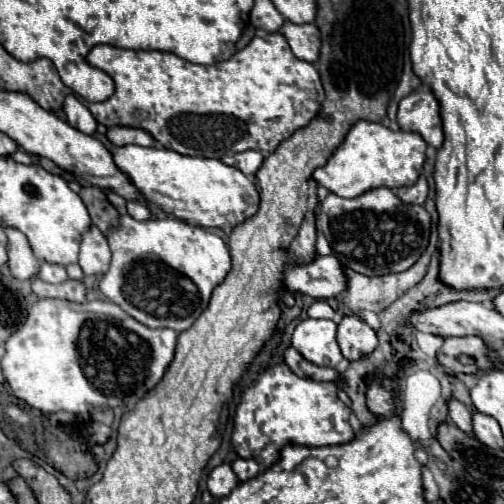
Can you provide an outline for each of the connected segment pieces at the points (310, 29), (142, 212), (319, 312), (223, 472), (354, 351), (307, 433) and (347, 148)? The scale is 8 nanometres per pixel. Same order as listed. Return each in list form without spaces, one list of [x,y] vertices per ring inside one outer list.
[[[285,22],[283,34],[289,40],[289,46],[293,54],[305,62],[315,62],[319,58],[319,48],[321,48],[321,38],[319,30],[313,24],[291,24]]]
[[[127,202],[127,214],[133,216],[135,220],[141,220],[141,222],[151,218],[151,210],[143,204],[137,204],[137,202]]]
[[[319,300],[309,307],[307,315],[308,317],[315,319],[334,319],[336,311],[333,310],[324,300]]]
[[[221,464],[217,466],[207,480],[207,488],[213,494],[213,498],[225,498],[231,494],[231,490],[239,484],[235,472],[231,470],[229,464]]]
[[[345,316],[339,322],[337,342],[339,342],[341,354],[349,362],[353,362],[369,356],[377,348],[377,334],[367,322],[359,320],[357,316]]]
[[[283,362],[269,366],[239,396],[231,434],[237,456],[255,460],[261,468],[271,468],[279,460],[281,450],[289,444],[317,448],[351,442],[355,438],[349,424],[353,410],[339,400],[337,392],[335,382],[299,378]]]
[[[359,120],[325,166],[313,172],[313,180],[341,198],[357,198],[373,188],[399,188],[411,186],[421,172],[425,162],[427,144],[419,134],[413,132],[393,132],[391,128],[367,120]]]

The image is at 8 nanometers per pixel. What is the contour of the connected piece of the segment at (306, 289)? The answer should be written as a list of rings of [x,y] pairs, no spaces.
[[[315,256],[307,264],[287,268],[283,272],[283,286],[287,292],[301,292],[313,298],[339,298],[347,290],[345,266],[331,256]]]

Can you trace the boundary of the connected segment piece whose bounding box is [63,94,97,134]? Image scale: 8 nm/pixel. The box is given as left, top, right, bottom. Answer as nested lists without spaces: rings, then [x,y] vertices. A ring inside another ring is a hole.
[[[69,94],[69,96],[65,98],[65,102],[63,102],[63,112],[65,112],[65,116],[67,116],[67,122],[69,122],[73,128],[81,130],[83,134],[93,134],[93,132],[95,132],[95,128],[97,128],[95,118],[91,116],[91,112],[89,112],[73,94]]]

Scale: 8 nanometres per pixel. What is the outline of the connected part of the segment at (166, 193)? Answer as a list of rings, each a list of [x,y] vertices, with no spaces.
[[[123,146],[113,148],[113,158],[129,174],[145,200],[161,212],[197,226],[229,230],[249,220],[259,210],[259,192],[249,176],[215,158],[191,158],[167,148]]]

